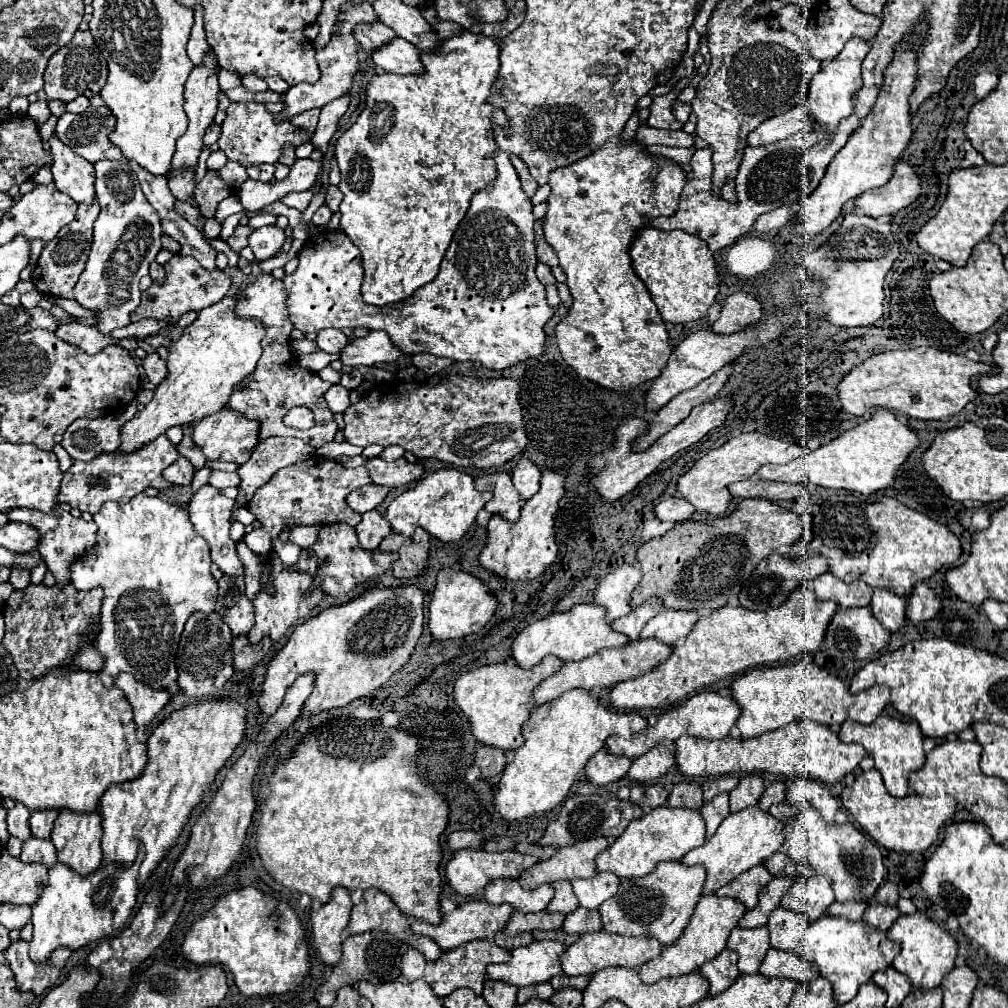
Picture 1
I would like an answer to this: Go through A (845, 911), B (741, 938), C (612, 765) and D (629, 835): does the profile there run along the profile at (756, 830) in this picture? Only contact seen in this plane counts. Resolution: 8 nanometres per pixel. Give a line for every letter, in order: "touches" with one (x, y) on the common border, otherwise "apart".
A: apart
B: apart
C: apart
D: touches (693, 848)

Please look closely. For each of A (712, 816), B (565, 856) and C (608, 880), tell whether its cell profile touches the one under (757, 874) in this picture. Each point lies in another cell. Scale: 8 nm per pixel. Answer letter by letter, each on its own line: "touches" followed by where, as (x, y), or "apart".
A: apart
B: apart
C: apart

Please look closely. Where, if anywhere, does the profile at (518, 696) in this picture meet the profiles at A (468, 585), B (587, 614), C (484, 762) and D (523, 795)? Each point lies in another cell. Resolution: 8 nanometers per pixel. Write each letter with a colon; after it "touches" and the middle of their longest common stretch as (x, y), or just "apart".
A: apart
B: touches (538, 663)
C: touches (493, 747)
D: touches (521, 730)

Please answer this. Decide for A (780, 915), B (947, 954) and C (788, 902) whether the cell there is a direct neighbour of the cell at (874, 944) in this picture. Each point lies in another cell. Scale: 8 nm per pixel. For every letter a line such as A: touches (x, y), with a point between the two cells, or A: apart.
A: touches (804, 936)
B: touches (897, 945)
C: touches (818, 918)

